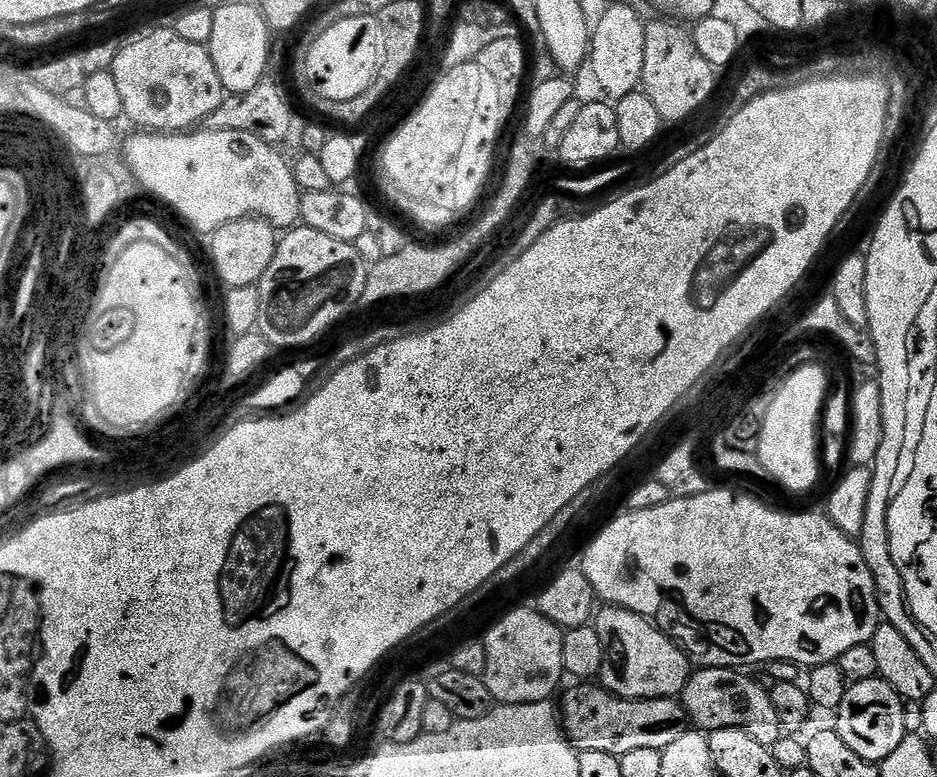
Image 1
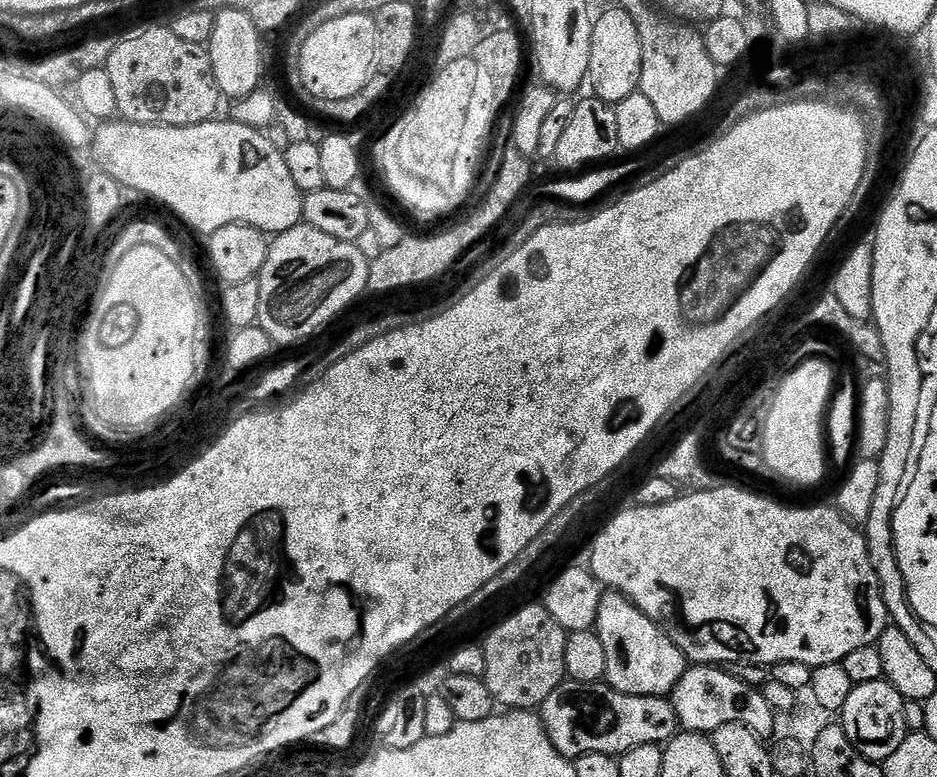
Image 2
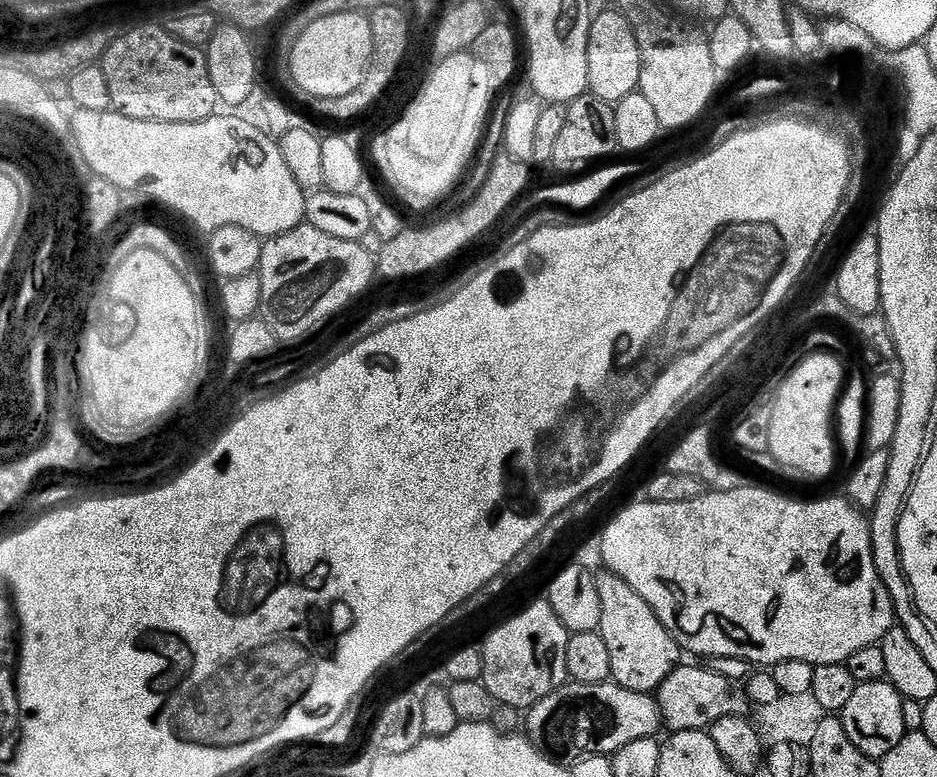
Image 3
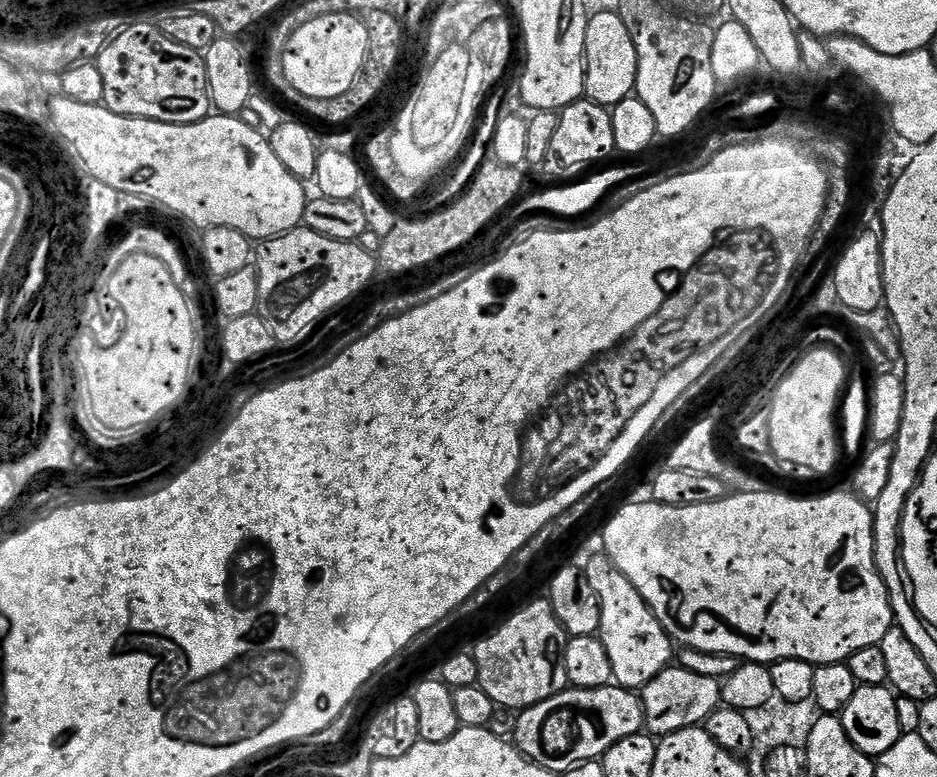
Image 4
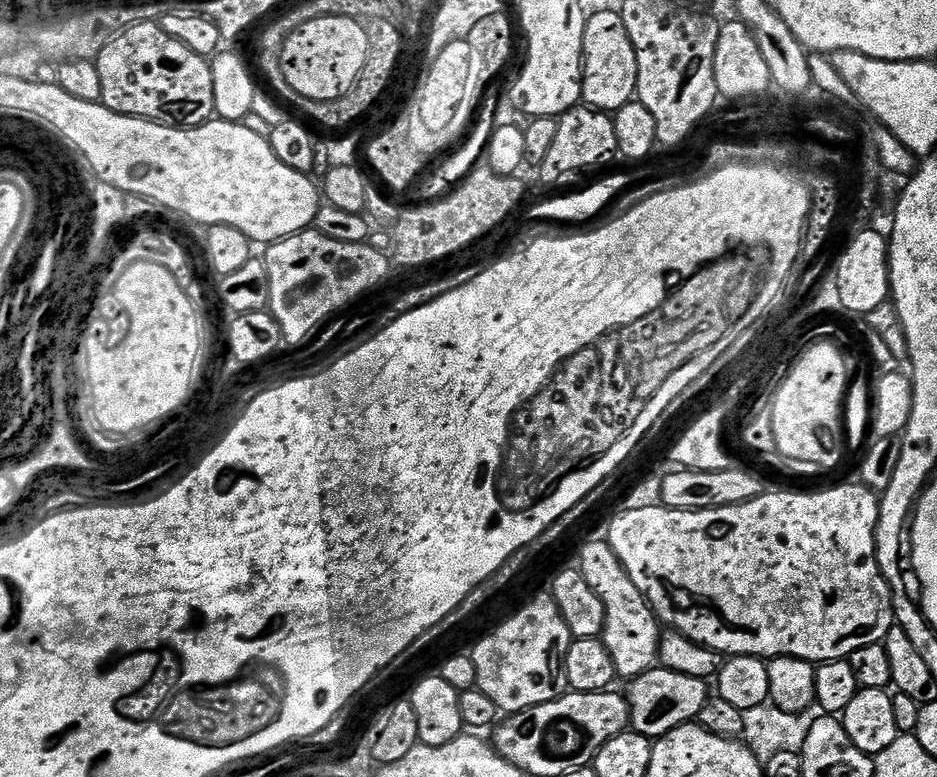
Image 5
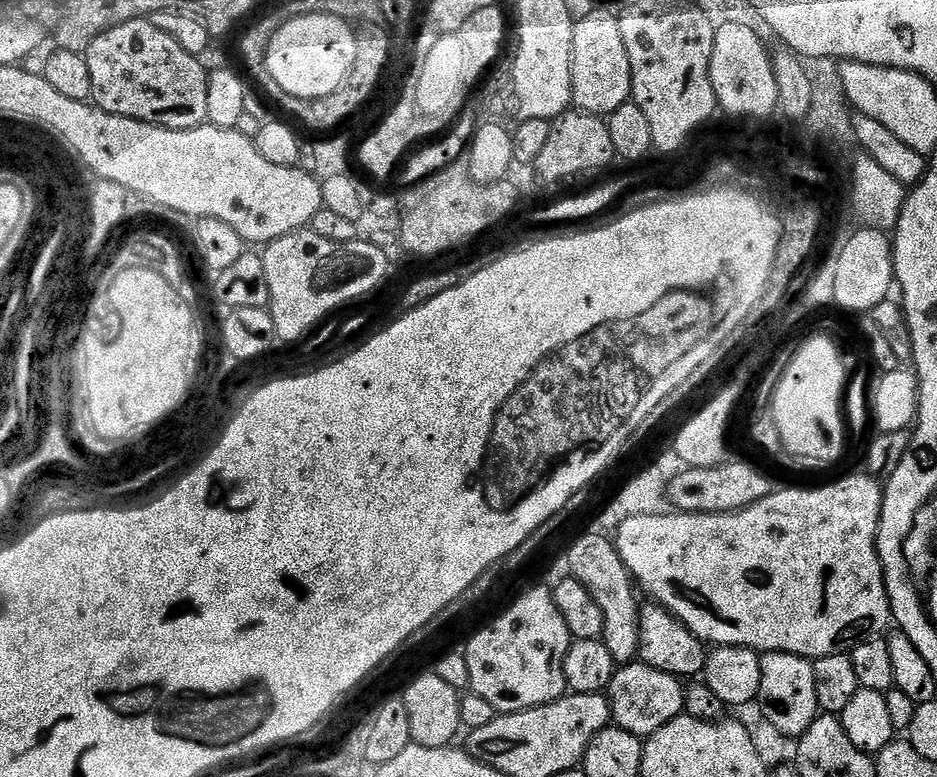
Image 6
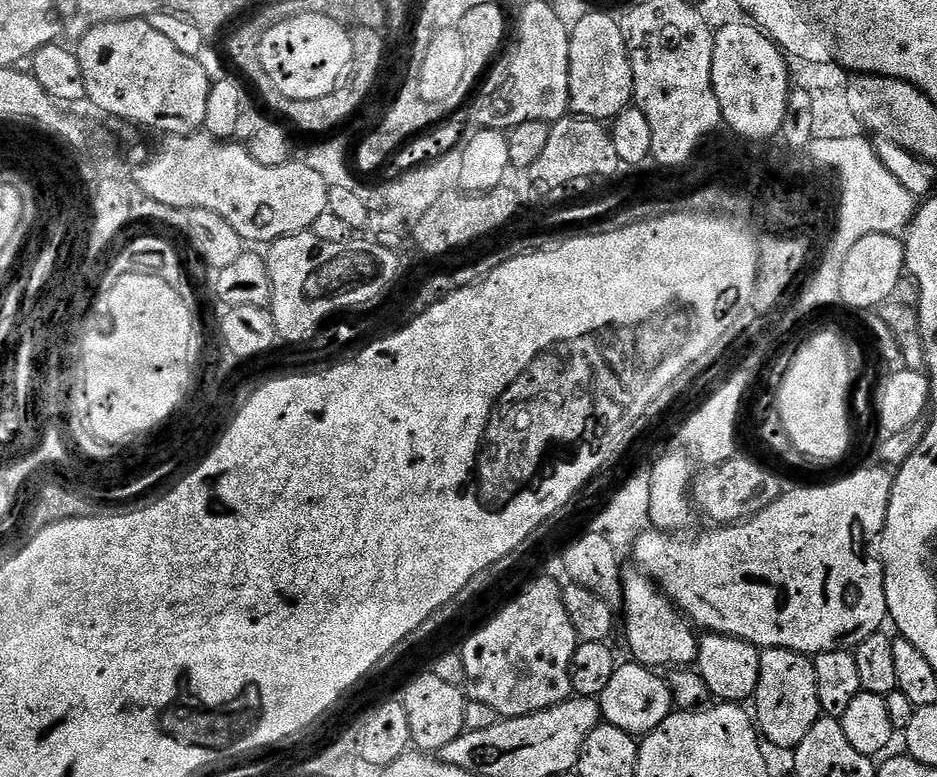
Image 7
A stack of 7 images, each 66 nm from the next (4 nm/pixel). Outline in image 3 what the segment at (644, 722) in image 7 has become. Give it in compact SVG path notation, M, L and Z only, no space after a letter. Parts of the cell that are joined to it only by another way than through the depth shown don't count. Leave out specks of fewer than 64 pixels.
M681 663L654 693L663 727L672 732L698 732L711 729L712 724L718 722L718 718L733 715L737 711L736 696L732 693L732 689L734 689L733 685L726 677L712 671L708 666L699 668L696 664Z

